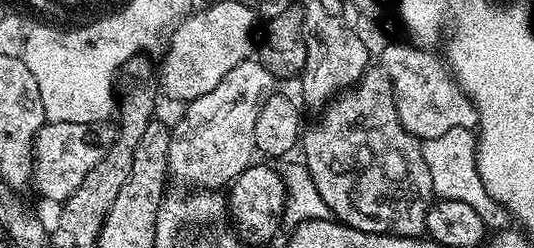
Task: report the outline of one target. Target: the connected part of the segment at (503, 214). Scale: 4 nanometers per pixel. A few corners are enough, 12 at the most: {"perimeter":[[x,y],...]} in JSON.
{"perimeter":[[472,130],[423,141],[433,193],[474,208],[487,229],[512,217],[486,190]]}

